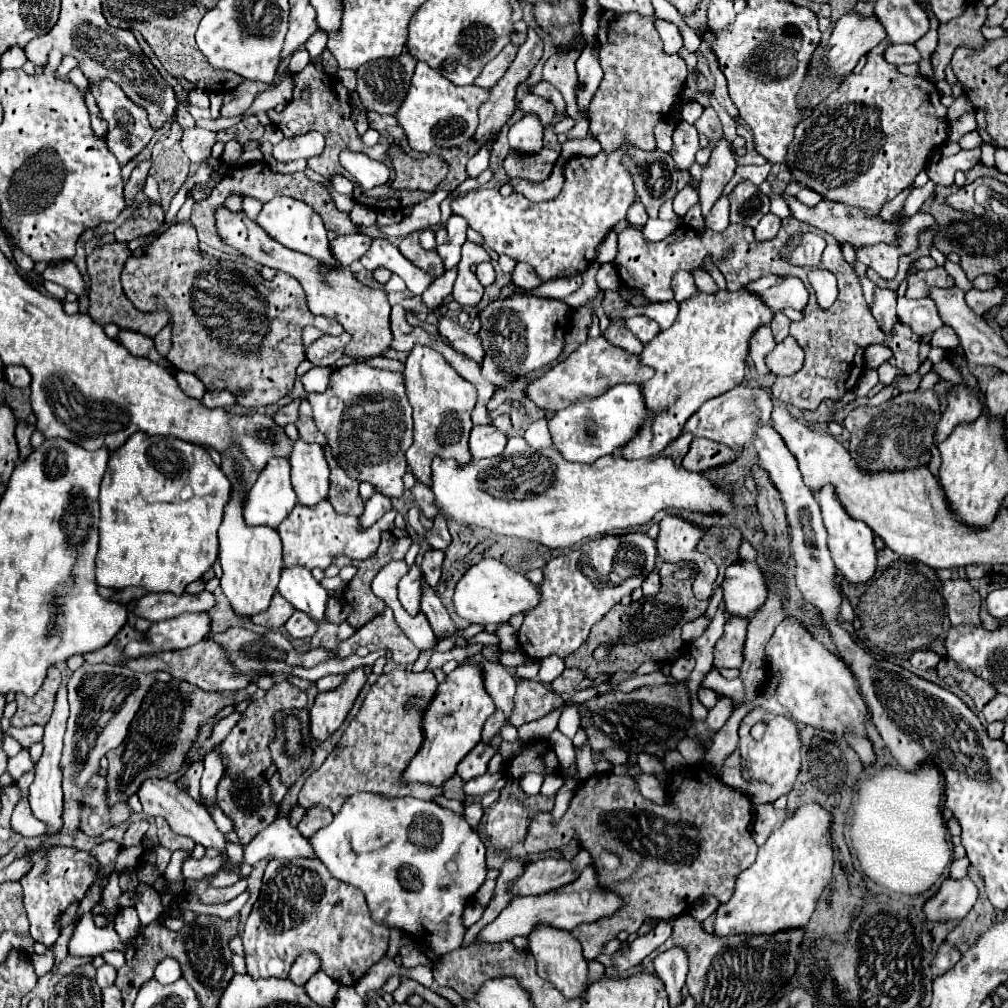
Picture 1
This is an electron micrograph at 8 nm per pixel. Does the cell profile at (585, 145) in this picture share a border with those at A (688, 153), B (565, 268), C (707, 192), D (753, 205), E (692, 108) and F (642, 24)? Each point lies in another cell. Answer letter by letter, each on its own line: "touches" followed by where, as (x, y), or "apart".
A: apart
B: touches (586, 156)
C: apart
D: apart
E: apart
F: touches (598, 141)

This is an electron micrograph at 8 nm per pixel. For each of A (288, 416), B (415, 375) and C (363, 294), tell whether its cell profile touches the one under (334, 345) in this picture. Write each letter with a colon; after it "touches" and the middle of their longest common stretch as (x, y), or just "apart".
A: apart
B: apart
C: touches (348, 342)

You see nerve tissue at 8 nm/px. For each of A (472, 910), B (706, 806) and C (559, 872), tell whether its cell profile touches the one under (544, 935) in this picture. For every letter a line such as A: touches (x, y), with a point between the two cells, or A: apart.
A: apart
B: touches (580, 945)
C: apart

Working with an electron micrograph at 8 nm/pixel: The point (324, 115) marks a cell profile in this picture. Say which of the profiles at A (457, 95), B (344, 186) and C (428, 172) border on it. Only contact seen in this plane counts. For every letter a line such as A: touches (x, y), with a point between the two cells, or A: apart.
A: touches (402, 130)
B: touches (338, 174)
C: touches (401, 149)

